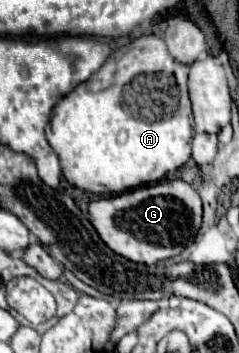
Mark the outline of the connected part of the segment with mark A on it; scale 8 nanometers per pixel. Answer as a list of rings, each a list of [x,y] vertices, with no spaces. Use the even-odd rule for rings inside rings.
[[[142,35],[118,49],[118,63],[112,55],[88,81],[58,101],[50,117],[52,135],[47,138],[58,153],[68,183],[88,193],[110,195],[156,183],[186,165],[192,155],[192,109],[186,79],[188,67],[170,57],[164,39]]]

